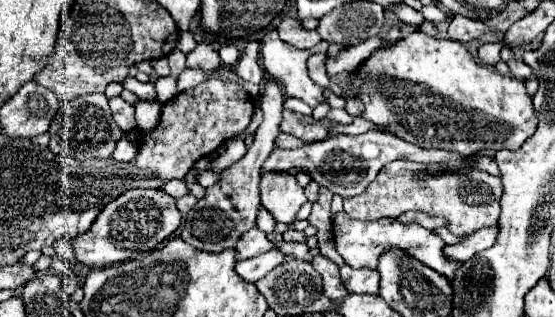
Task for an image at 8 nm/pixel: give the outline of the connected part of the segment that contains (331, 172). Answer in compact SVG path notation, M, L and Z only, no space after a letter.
M368 130L360 136L348 136L348 134L336 134L322 142L312 142L304 148L296 150L280 150L274 148L274 152L266 158L260 172L288 172L290 168L306 170L314 182L328 188L334 194L340 194L342 198L358 196L362 194L370 182L378 176L380 168L386 166L392 160L410 160L410 162L428 162L428 164L442 164L450 170L456 170L462 166L462 162L470 162L470 156L462 156L458 152L448 150L426 150L416 144L410 144L394 134L384 134L380 130Z

